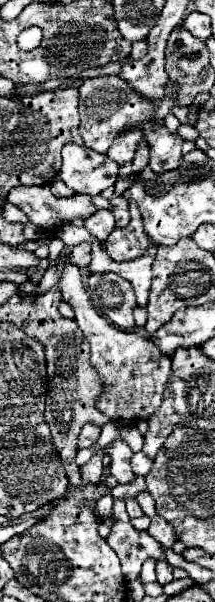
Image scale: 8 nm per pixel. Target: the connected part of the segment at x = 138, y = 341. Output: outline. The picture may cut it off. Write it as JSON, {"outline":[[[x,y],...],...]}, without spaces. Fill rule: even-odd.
{"outline":[[[67,265],[63,269],[59,291],[63,301],[73,307],[75,321],[91,343],[91,365],[99,371],[105,383],[105,393],[97,403],[99,411],[107,413],[113,421],[137,421],[153,415],[163,401],[163,391],[171,375],[171,359],[159,355],[155,343],[151,339],[145,339],[141,333],[127,333],[107,323],[93,309],[79,267]]]}

